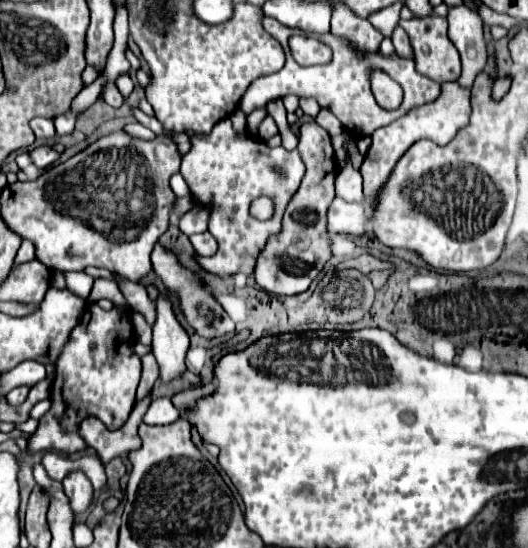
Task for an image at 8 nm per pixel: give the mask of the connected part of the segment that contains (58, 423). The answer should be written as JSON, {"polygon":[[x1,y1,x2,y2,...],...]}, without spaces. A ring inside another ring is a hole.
{"polygon":[[91,304,87,308,91,310,87,326,83,328,81,318,55,362,55,380,49,398,51,408,39,418,37,430,27,440,29,454,49,450,75,454,85,450,87,442,79,436,79,426,85,418,99,418,107,430,119,430,135,406,135,390,141,376,141,358,133,352,135,312,121,306,103,310,97,304]]}

